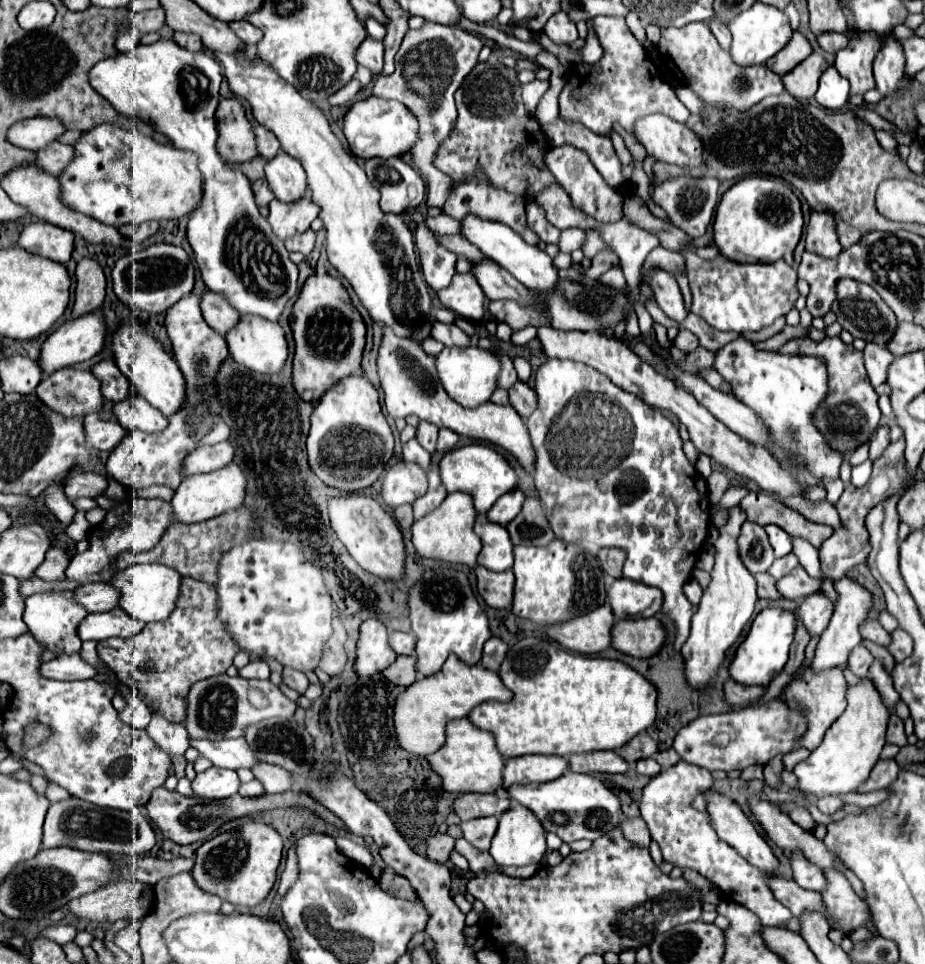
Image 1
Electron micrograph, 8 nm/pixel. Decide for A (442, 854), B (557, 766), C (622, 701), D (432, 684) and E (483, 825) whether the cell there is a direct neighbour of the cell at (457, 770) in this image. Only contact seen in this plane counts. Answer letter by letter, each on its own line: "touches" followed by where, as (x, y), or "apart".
A: apart
B: touches (503, 775)
C: touches (491, 732)
D: touches (445, 734)
E: apart

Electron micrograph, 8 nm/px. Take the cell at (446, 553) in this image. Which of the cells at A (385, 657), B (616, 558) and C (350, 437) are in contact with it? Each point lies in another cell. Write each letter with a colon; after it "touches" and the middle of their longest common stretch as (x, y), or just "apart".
A: apart
B: apart
C: apart

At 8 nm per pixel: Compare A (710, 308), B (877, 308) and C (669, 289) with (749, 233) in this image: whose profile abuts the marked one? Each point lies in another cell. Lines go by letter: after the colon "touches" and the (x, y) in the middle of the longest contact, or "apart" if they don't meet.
A: touches (750, 262)
B: apart
C: apart

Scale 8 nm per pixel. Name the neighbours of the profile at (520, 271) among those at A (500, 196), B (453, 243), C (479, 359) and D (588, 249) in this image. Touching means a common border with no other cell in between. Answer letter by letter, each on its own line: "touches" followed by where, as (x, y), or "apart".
A: touches (501, 222)
B: touches (472, 244)
C: apart
D: apart

